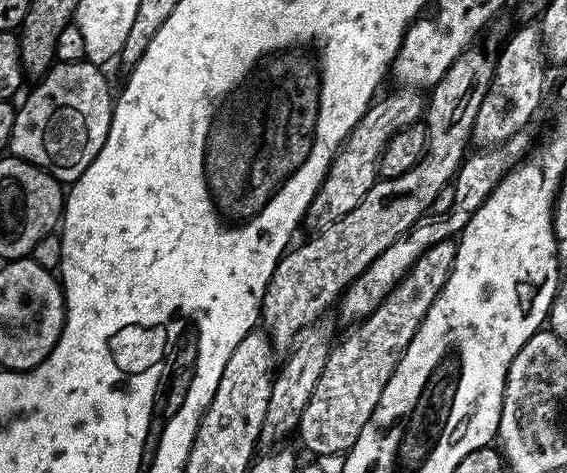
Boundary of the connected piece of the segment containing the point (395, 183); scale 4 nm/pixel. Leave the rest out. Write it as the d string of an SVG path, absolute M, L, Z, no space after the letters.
M481 45L467 47L454 65L446 69L442 81L431 88L426 101L426 126L428 129L428 150L410 170L402 173L402 177L380 179L364 197L340 220L326 228L317 230L313 239L305 241L301 247L293 246L285 251L278 261L274 273L270 277L270 285L266 285L264 305L262 308L262 327L272 340L273 348L284 353L295 344L296 338L308 326L325 314L328 306L335 304L356 278L382 253L389 249L398 238L411 230L419 219L429 214L434 197L442 188L451 184L470 151L474 121L478 117L478 109L482 109L482 101L486 97L486 89L490 89L490 81L496 72L497 56L492 55Z

